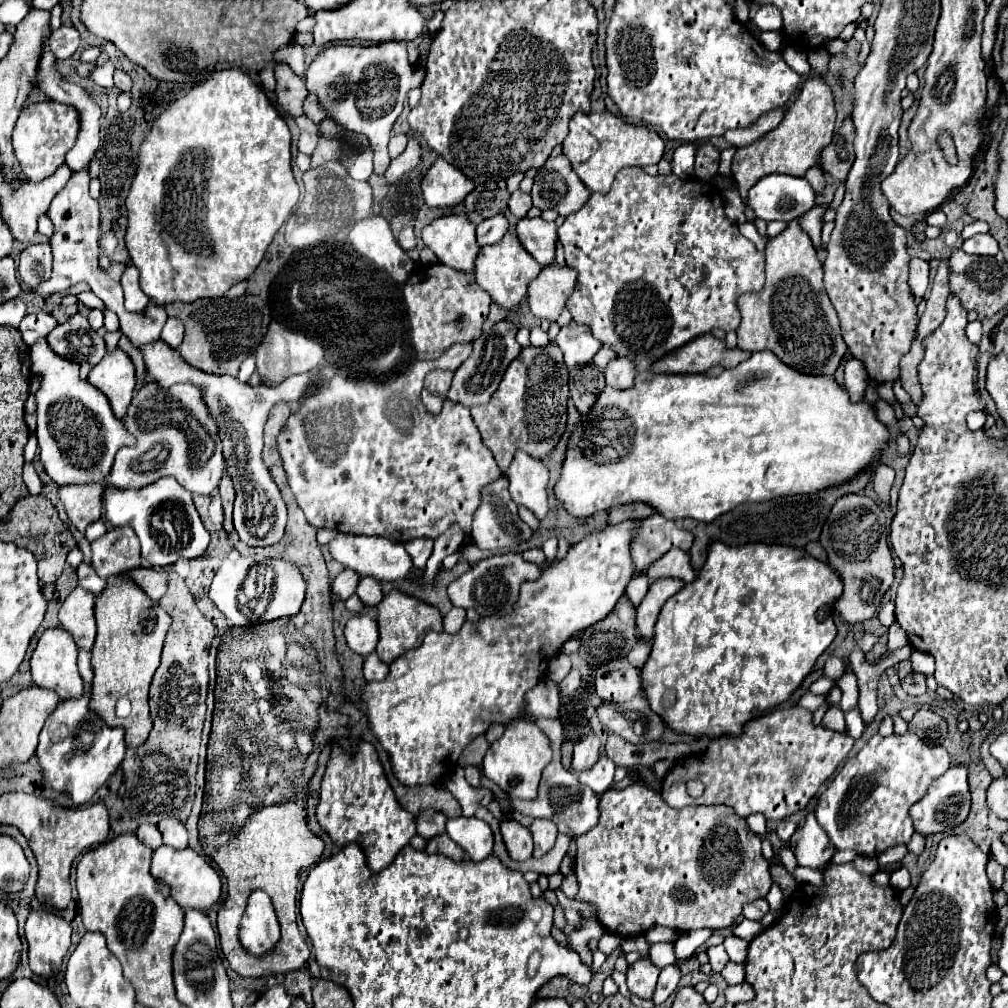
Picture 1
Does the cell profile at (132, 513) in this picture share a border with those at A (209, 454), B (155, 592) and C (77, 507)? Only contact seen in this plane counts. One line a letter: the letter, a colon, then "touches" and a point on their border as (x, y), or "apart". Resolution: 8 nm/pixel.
A: touches (152, 482)
B: touches (153, 566)
C: touches (102, 496)

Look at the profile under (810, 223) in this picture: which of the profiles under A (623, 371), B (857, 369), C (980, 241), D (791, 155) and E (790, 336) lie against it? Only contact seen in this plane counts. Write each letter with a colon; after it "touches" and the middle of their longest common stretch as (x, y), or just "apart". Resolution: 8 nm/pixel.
A: apart
B: apart
C: apart
D: apart
E: touches (807, 234)

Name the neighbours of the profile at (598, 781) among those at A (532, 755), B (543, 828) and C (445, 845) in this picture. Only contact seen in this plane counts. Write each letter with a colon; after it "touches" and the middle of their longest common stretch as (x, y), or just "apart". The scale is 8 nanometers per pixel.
A: apart
B: apart
C: apart

